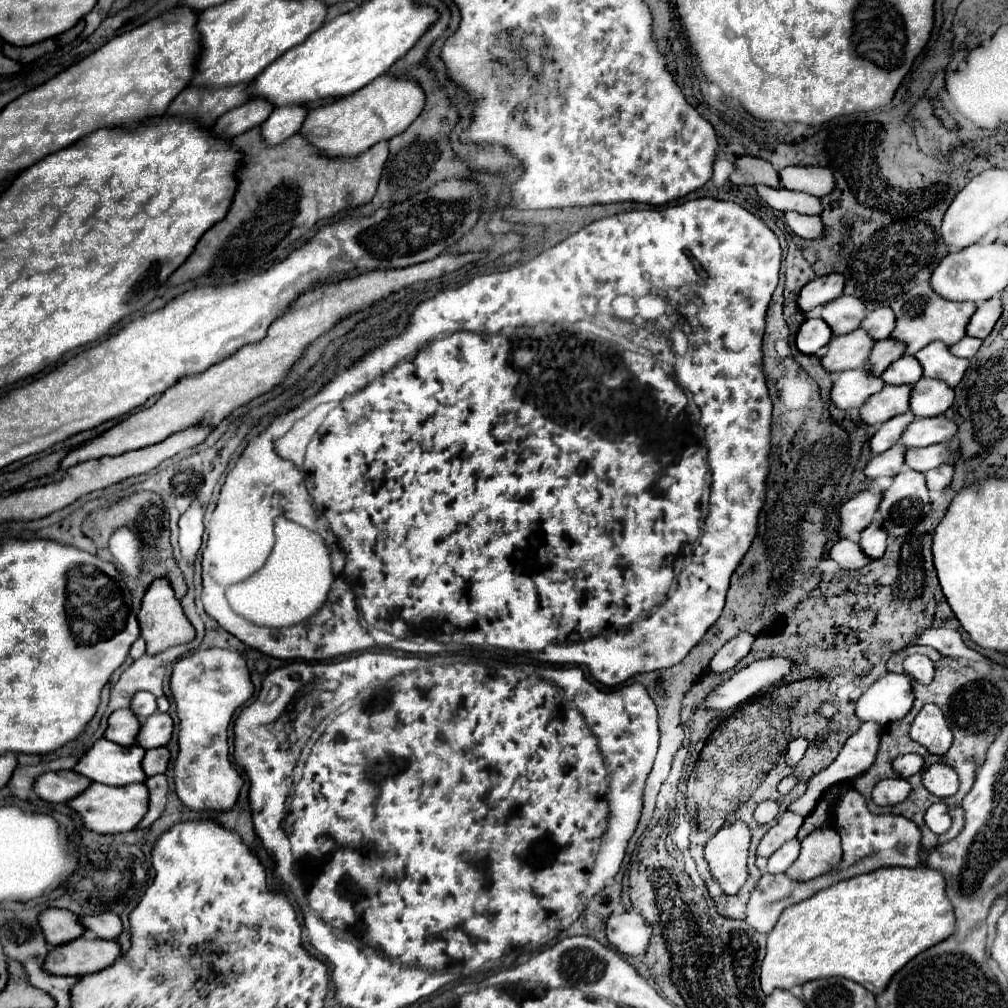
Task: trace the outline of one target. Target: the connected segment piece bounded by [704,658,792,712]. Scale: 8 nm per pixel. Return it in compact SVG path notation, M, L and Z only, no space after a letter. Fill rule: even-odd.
M766 658L766 660L756 660L750 666L734 672L726 682L716 686L706 698L704 698L704 708L706 710L730 710L736 708L738 704L748 702L752 696L760 694L768 686L780 682L792 662L786 658Z

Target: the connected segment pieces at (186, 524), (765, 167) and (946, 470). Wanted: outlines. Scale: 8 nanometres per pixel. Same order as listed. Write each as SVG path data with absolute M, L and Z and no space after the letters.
M192 502L192 506L180 516L180 548L182 554L190 560L190 564L196 558L196 552L202 544L204 534L204 506L200 502Z
M740 156L734 162L734 172L730 174L730 180L734 184L750 184L750 186L758 186L758 184L770 188L780 186L780 176L774 170L774 166L768 160L756 156Z
M944 464L936 470L928 470L924 476L926 476L926 484L928 484L930 494L934 494L934 496L942 494L942 490L952 482L952 474L954 474L954 468L948 464Z

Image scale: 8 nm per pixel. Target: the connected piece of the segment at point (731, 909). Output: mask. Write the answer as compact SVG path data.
M748 866L748 882L740 888L740 892L736 896L726 896L724 892L720 894L710 894L712 900L716 902L716 910L718 914L732 918L732 920L744 920L746 918L746 904L750 898L752 888L756 886L756 882L760 880L760 870L756 866Z

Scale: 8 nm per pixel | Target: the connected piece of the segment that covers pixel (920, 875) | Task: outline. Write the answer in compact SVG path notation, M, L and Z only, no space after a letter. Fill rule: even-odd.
M878 868L836 882L808 900L788 906L768 934L766 956L760 968L760 986L764 994L772 994L776 988L790 990L792 986L828 976L848 978L876 996L882 994L900 966L954 932L954 910L946 898L944 886L944 876L932 868Z

